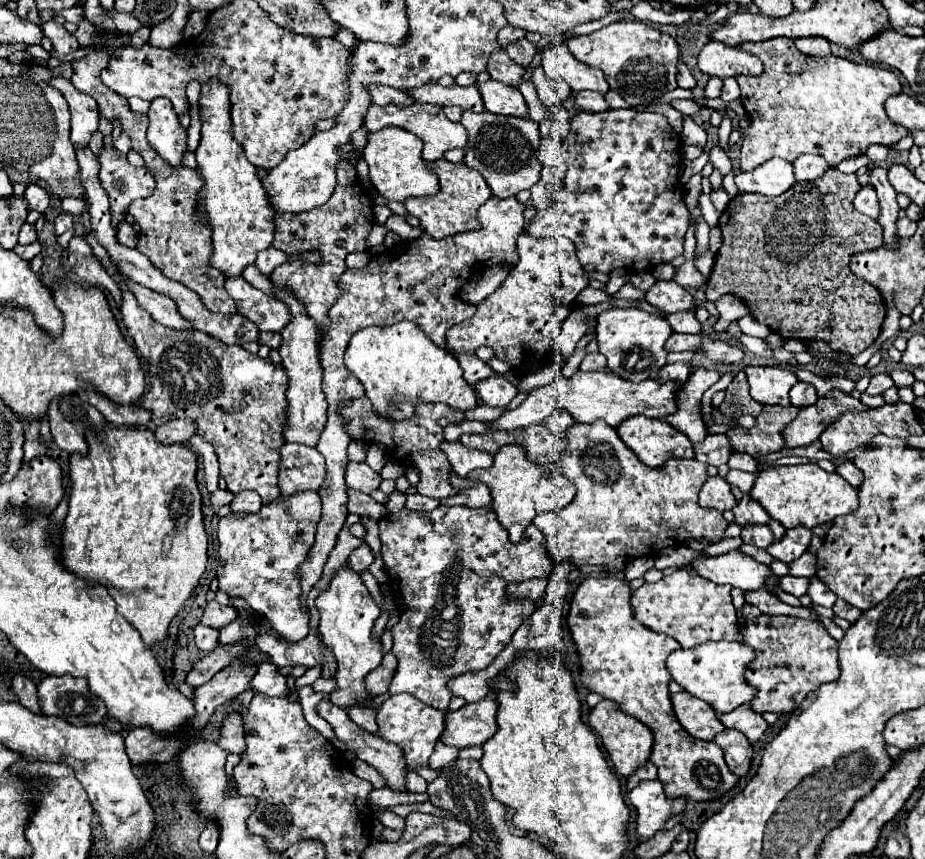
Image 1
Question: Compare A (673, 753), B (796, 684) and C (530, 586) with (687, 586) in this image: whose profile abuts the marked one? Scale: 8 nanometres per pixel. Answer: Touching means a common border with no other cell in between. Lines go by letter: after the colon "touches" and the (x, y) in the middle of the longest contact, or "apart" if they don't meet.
A: touches (647, 626)
B: touches (739, 631)
C: apart

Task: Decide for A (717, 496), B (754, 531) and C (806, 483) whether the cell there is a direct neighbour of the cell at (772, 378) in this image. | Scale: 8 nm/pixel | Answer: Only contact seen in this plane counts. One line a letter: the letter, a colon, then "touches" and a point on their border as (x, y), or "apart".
A: apart
B: apart
C: apart

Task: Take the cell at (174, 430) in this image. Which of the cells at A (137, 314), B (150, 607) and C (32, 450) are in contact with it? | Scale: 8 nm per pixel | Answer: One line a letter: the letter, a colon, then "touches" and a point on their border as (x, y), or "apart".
A: touches (180, 417)
B: touches (166, 444)
C: apart

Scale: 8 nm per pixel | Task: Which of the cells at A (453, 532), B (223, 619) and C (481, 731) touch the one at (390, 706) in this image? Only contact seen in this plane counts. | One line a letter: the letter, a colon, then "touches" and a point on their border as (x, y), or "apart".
A: touches (419, 700)
B: apart
C: touches (444, 725)

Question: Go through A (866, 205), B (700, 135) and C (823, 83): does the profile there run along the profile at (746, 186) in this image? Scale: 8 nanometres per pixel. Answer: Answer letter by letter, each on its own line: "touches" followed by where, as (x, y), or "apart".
A: apart
B: apart
C: touches (765, 161)

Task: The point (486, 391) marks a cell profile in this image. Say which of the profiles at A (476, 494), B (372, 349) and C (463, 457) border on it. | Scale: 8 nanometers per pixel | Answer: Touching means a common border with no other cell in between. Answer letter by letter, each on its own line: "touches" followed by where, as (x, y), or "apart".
A: apart
B: touches (476, 393)
C: apart

